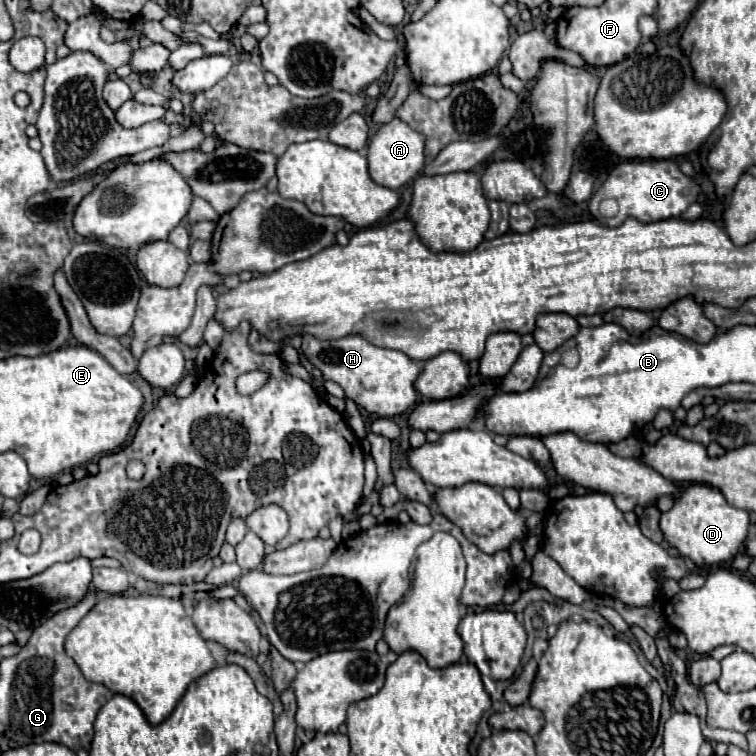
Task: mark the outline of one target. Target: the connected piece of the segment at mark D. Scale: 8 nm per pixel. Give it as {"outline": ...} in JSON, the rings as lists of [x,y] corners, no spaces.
{"outline":[[[691,484],[685,488],[683,496],[673,504],[673,508],[661,514],[661,530],[669,546],[679,550],[683,556],[691,558],[695,564],[709,568],[721,562],[729,562],[747,538],[749,514],[747,510],[727,504],[725,496],[705,484]]]}

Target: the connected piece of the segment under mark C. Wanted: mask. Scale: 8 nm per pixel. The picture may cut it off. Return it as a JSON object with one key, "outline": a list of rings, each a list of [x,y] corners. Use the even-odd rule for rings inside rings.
{"outline":[[[631,159],[615,166],[603,186],[593,194],[589,202],[591,214],[605,226],[619,226],[625,218],[637,218],[639,222],[657,222],[661,218],[681,216],[701,194],[699,184],[685,176],[674,160]],[[603,198],[615,198],[619,212],[615,218],[601,218],[599,202]]]}

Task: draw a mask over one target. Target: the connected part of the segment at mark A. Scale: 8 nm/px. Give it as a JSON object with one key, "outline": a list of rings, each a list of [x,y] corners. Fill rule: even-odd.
{"outline":[[[393,118],[389,124],[383,124],[375,134],[375,138],[369,142],[367,160],[373,182],[391,190],[399,190],[401,186],[411,182],[425,166],[423,148],[425,148],[425,136],[413,130],[411,126],[407,126],[405,122],[401,122],[399,118]]]}

